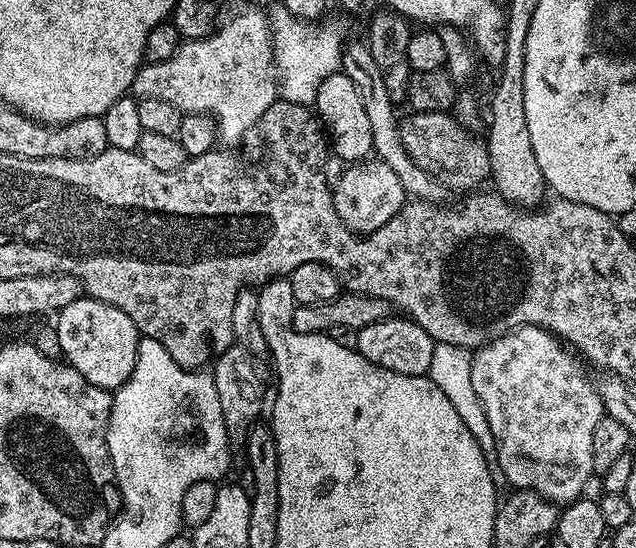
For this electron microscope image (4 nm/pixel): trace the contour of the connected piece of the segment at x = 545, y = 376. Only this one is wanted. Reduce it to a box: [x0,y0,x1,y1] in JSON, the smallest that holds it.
[472,325,604,507]

